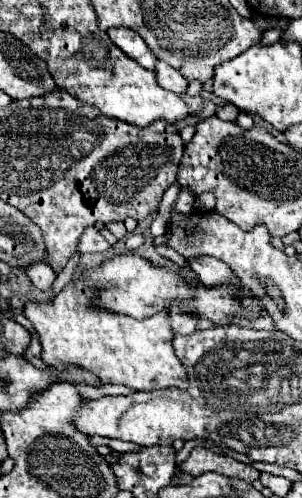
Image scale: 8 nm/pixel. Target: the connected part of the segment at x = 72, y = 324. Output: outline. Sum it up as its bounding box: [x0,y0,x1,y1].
[24,279,188,391]

